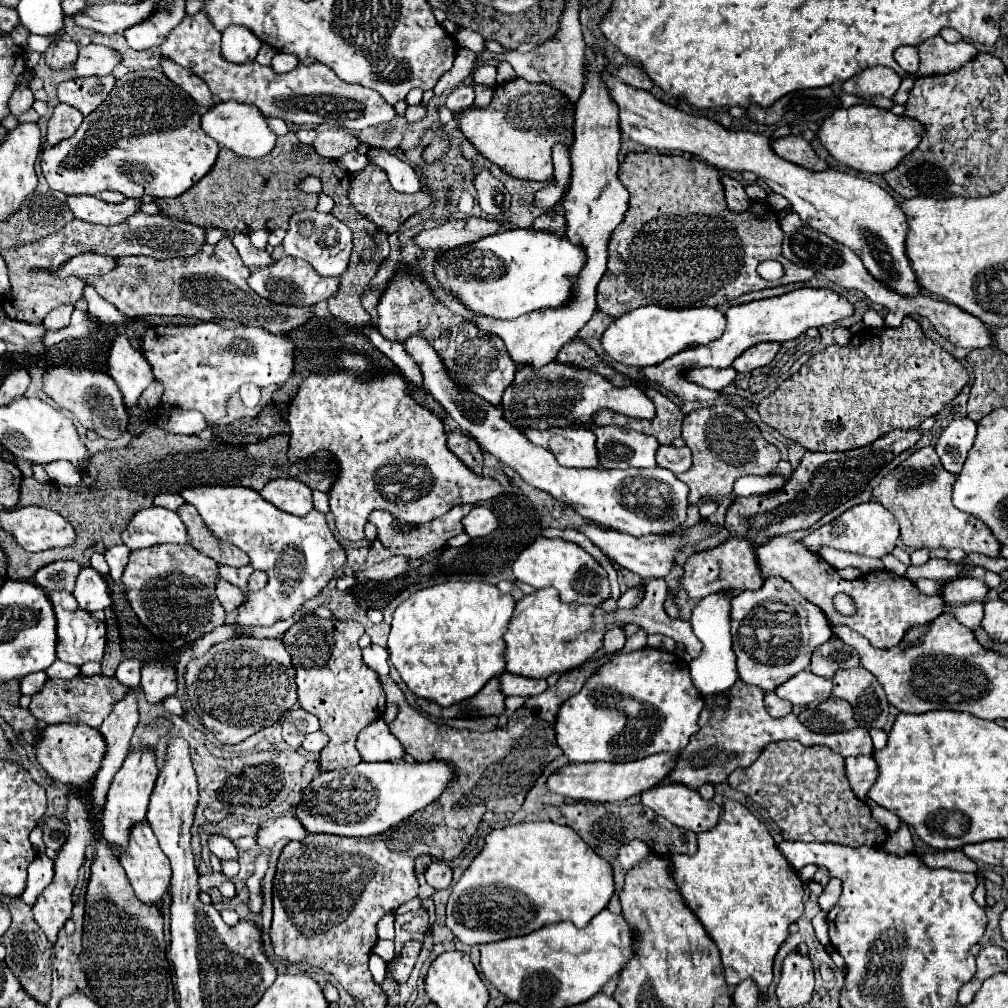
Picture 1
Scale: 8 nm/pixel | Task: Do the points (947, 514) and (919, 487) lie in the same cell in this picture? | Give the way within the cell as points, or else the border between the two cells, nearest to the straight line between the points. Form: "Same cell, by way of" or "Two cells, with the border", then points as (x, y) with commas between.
Same cell, by way of (929, 505)

